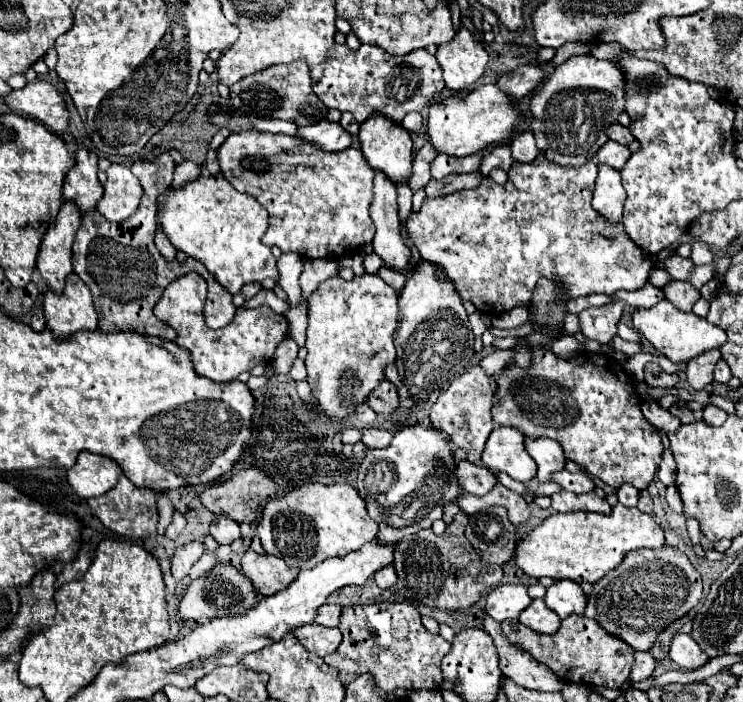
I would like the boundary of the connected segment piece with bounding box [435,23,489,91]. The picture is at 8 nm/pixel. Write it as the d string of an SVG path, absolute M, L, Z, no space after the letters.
M463 23L447 45L437 47L435 57L443 69L443 79L447 87L453 91L463 91L471 87L483 75L489 61L483 45L475 41L475 35Z

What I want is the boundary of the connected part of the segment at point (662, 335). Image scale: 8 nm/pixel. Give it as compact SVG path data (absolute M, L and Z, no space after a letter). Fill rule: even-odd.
M661 299L657 305L649 309L637 309L633 313L633 327L641 337L645 337L661 355L669 357L673 363L689 363L703 351L721 347L727 341L727 335L723 333L723 329L707 323L703 317L697 317L695 313L679 311L667 299Z

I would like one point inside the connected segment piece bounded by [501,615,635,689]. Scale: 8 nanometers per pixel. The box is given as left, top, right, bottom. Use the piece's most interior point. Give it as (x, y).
(581, 652)

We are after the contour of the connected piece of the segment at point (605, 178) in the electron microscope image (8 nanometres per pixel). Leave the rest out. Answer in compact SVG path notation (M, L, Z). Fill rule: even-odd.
M599 165L599 177L595 183L593 193L593 209L611 223L623 221L623 203L625 203L625 189L621 185L621 177L617 169L607 165Z

